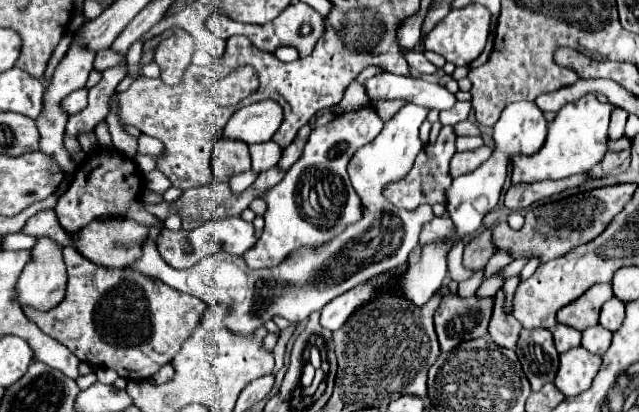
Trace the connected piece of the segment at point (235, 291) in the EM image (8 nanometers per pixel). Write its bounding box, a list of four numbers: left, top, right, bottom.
[125,105,435,337]

